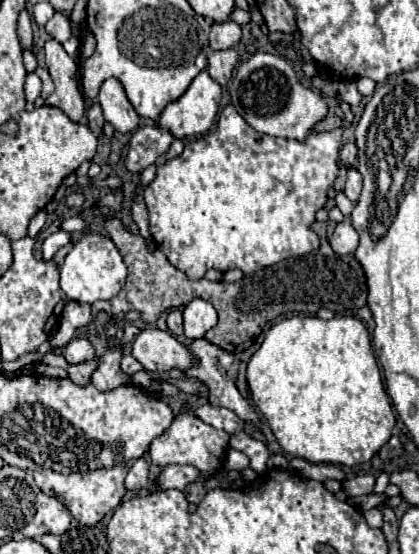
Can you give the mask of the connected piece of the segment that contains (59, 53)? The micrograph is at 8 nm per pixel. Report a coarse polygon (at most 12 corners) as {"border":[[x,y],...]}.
{"border":[[54,39],[46,41],[48,73],[56,85],[46,105],[72,121],[84,115],[76,63]]}

